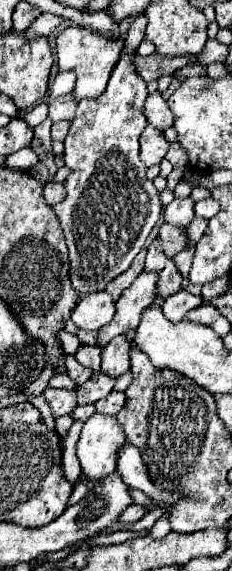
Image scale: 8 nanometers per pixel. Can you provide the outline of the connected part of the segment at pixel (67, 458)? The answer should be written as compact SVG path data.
M73 421L73 425L67 431L67 437L63 439L63 469L65 469L67 481L71 481L71 483L77 483L79 475L81 475L81 465L75 455L75 445L77 445L81 427L83 427L81 421Z

